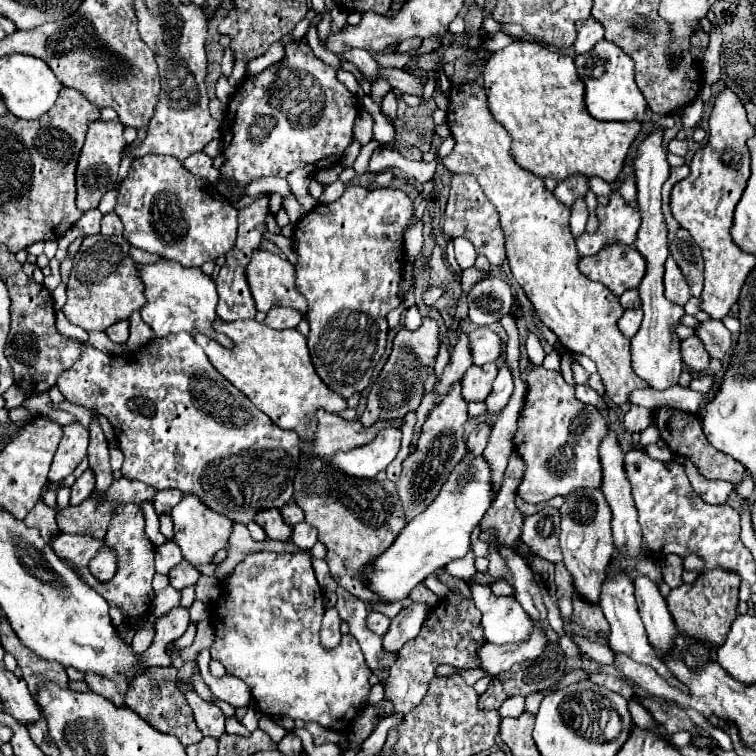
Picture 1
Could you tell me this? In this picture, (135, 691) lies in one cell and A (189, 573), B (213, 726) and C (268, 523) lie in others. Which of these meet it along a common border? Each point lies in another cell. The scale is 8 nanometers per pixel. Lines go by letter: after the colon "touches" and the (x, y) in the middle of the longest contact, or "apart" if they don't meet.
A: apart
B: touches (189, 706)
C: apart

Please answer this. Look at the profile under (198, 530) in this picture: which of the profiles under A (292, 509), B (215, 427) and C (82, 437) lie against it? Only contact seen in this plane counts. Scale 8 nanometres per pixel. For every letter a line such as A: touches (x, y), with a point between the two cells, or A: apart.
A: apart
B: touches (209, 508)
C: apart

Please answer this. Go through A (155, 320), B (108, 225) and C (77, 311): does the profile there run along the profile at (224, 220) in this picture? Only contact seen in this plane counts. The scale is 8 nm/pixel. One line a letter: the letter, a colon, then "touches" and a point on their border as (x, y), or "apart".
A: touches (179, 262)
B: touches (120, 220)
C: touches (127, 240)

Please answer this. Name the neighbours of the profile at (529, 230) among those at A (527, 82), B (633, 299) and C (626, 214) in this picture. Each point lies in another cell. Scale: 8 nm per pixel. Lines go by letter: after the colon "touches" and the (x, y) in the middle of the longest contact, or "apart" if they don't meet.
A: touches (509, 135)
B: touches (620, 303)
C: touches (576, 249)

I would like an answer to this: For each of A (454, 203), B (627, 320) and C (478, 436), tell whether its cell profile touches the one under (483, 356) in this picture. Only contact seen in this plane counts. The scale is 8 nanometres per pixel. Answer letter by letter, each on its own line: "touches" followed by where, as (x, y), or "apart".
A: apart
B: apart
C: apart

